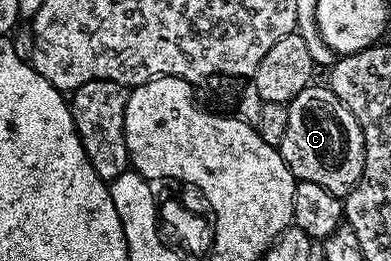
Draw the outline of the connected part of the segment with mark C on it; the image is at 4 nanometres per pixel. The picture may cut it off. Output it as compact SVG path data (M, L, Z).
M327 86L305 88L289 101L287 134L279 149L285 165L297 180L315 182L323 190L342 198L359 182L365 165L365 139L359 122Z

